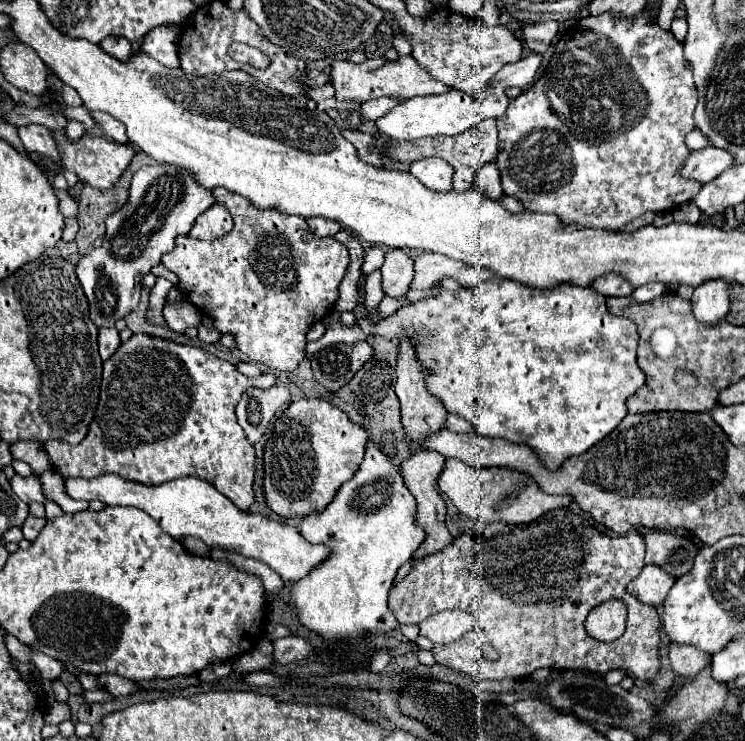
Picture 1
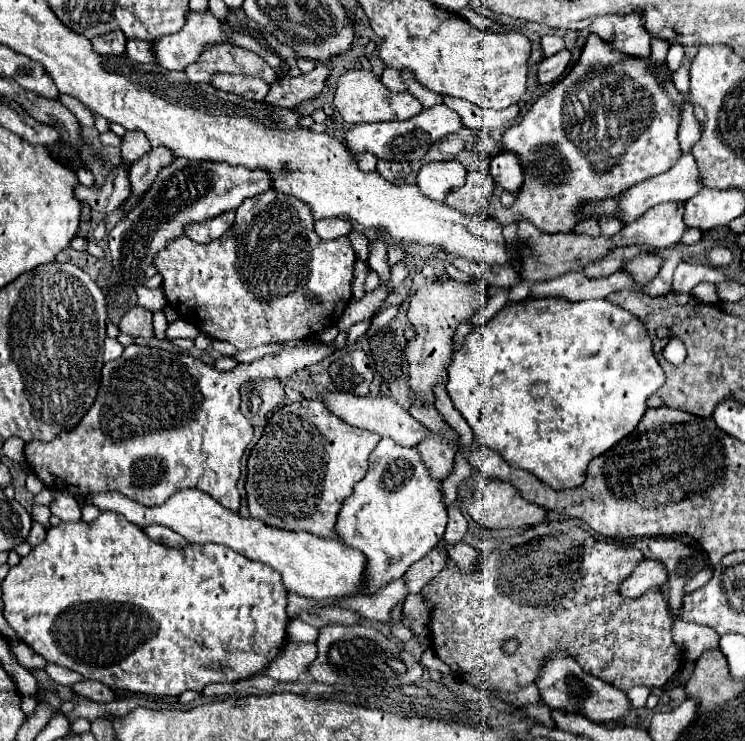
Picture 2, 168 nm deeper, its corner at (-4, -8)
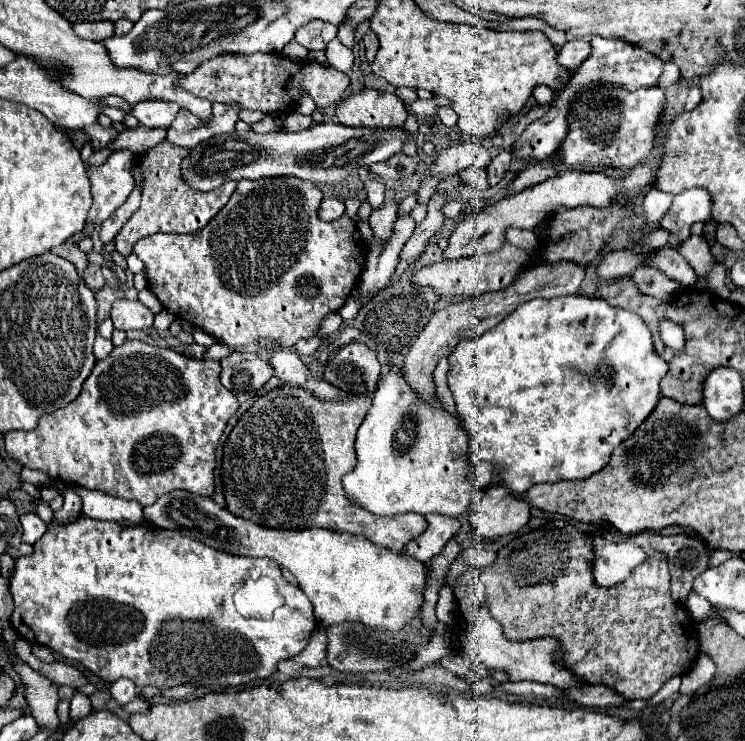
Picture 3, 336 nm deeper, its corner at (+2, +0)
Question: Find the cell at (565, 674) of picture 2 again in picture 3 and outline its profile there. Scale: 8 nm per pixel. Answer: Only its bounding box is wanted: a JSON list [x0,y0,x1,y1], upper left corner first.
[447,558,581,688]

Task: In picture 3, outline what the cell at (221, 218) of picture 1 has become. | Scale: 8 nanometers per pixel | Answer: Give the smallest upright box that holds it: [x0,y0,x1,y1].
[115,140,235,256]

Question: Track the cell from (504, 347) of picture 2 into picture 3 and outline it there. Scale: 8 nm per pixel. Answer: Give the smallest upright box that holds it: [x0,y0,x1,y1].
[447,296,669,494]

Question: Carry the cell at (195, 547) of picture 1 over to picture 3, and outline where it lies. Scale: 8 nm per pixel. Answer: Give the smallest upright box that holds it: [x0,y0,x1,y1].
[79,488,143,526]

